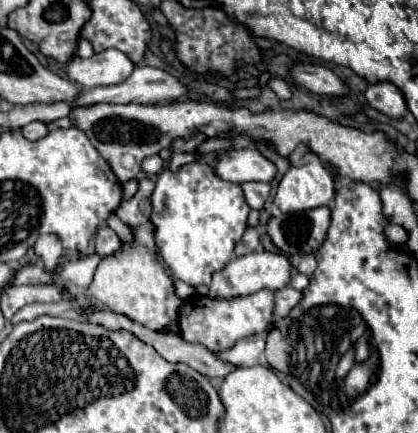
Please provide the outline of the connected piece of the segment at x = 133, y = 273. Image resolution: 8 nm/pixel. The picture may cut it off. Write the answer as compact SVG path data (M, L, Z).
M150 177L140 179L136 195L128 201L122 201L120 207L116 209L116 215L120 217L120 221L130 227L134 241L122 243L116 253L104 257L100 261L100 265L94 273L94 281L90 283L90 287L86 291L80 293L80 299L96 299L98 303L106 305L114 313L122 313L148 329L160 331L168 323L178 319L182 299L176 295L174 275L164 265L164 261L156 249L156 241L154 241L156 229L150 221L150 213L152 213L150 195L154 191L154 185L156 183Z

